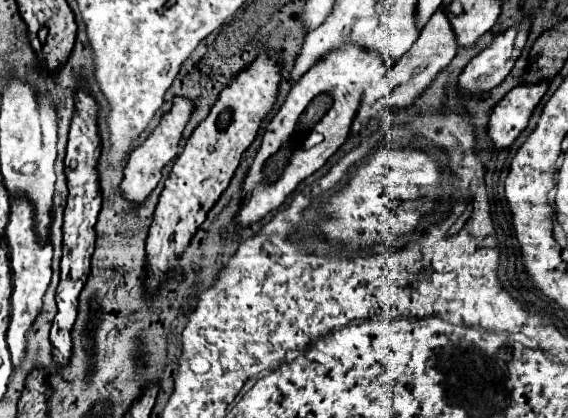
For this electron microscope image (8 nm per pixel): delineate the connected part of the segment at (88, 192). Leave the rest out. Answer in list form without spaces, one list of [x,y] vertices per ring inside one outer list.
[[[76,93],[76,113],[70,127],[70,139],[68,139],[68,151],[66,151],[66,177],[68,177],[68,203],[64,209],[64,243],[62,243],[62,261],[60,261],[60,285],[56,291],[56,303],[58,313],[54,317],[52,329],[50,329],[50,343],[52,343],[52,359],[56,365],[56,371],[62,371],[66,363],[70,363],[72,357],[72,327],[78,315],[78,297],[84,289],[84,283],[90,275],[90,257],[94,251],[94,223],[100,211],[100,187],[98,187],[98,173],[96,173],[96,161],[100,157],[100,139],[96,131],[96,101],[86,93]]]

